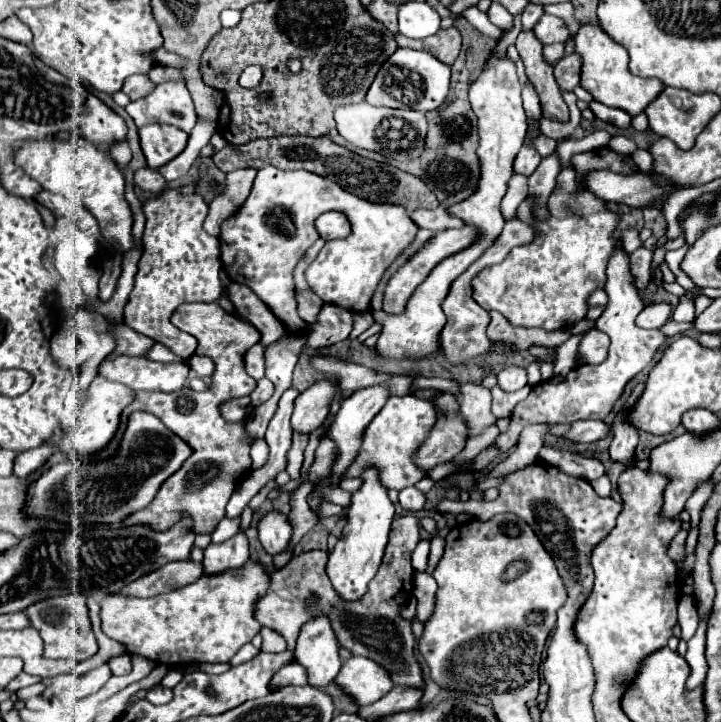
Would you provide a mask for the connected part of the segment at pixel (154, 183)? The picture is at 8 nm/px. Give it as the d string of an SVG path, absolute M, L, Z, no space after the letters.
M148 167L136 171L136 175L134 175L134 183L136 183L142 191L152 193L152 195L158 195L158 193L162 193L162 191L166 189L166 179L164 179L158 171L148 169Z

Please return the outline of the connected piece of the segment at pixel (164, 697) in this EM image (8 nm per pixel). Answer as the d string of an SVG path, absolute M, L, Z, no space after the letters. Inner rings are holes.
M154 687L152 691L148 691L146 697L150 703L154 705L166 705L172 701L172 689L164 689L164 687Z

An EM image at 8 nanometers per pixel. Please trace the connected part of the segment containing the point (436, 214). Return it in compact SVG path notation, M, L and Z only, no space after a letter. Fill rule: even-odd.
M438 207L438 209L416 209L410 213L410 219L422 227L422 229L430 229L430 231L442 231L442 229L450 229L450 227L462 227L464 223L458 221L458 217L450 217L446 213L446 209Z

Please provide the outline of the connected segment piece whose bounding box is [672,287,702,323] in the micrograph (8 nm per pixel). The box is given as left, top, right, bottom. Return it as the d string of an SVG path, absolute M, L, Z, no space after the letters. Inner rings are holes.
M694 287L694 289L690 289L690 291L686 291L682 297L680 297L680 301L678 301L678 307L674 309L674 313L672 313L672 319L674 321L684 321L684 323L692 323L694 321L694 301L696 301L696 297L700 297L702 295L702 289L700 287Z

